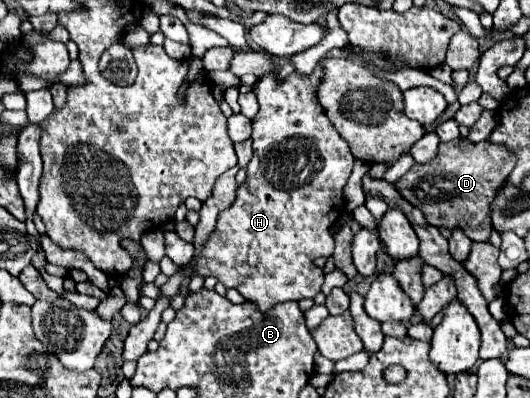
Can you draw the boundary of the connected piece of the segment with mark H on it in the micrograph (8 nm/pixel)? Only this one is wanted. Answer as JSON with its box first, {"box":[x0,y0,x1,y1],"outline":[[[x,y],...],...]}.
{"box":[192,61,354,313],"outline":[[[318,61],[310,75],[294,71],[282,83],[276,75],[260,77],[254,87],[260,111],[252,119],[254,157],[248,163],[248,179],[238,187],[236,203],[220,213],[216,231],[206,241],[202,257],[192,271],[202,277],[214,275],[226,289],[238,289],[240,295],[244,295],[246,301],[256,303],[262,313],[276,303],[314,299],[324,281],[324,273],[314,265],[314,259],[328,257],[334,251],[334,237],[328,229],[344,211],[344,185],[352,173],[354,157],[348,143],[324,115],[318,101],[320,81],[322,61]]]}

